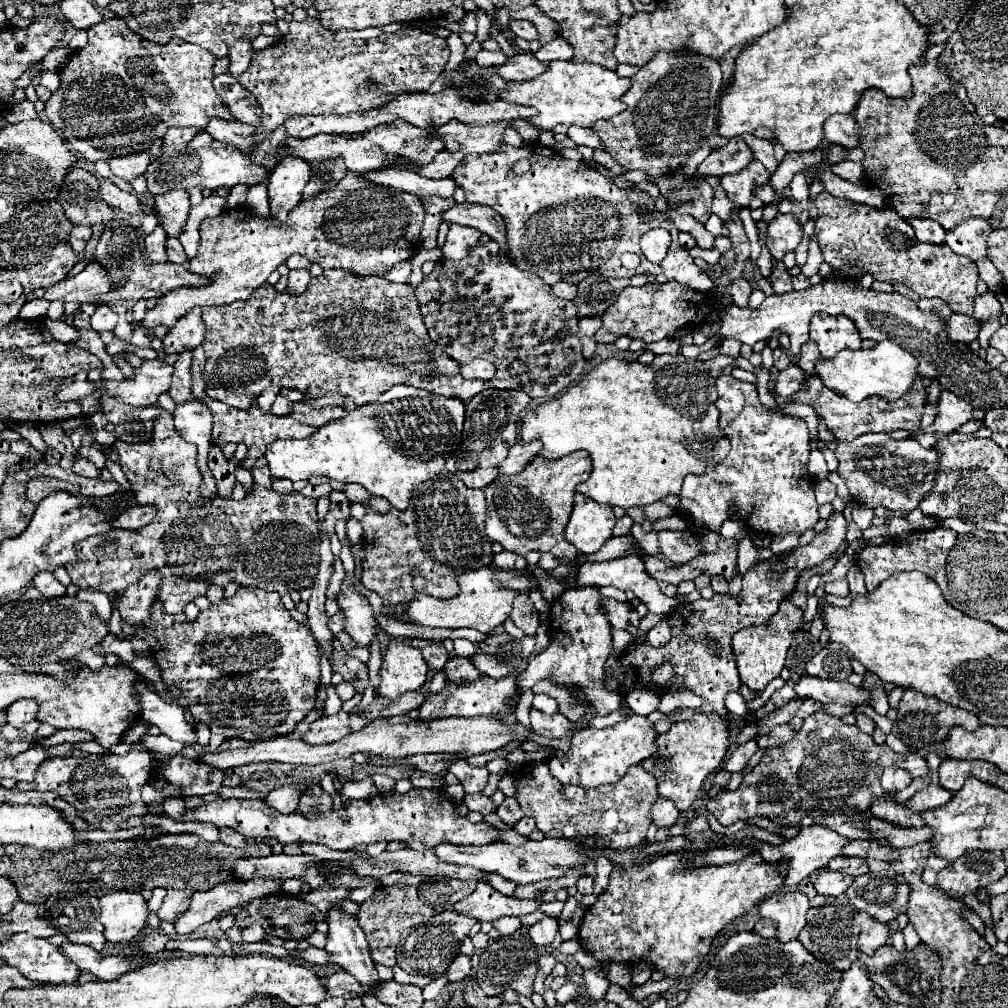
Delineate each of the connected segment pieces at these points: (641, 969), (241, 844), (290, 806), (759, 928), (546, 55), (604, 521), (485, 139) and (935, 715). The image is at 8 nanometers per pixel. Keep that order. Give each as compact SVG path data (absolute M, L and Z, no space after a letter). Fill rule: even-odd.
M641 961L632 967L631 980L635 985L643 985L650 980L654 969L645 961Z
M229 828L229 833L219 835L219 841L225 845L231 845L231 847L239 847L239 849L247 847L247 839L231 828Z
M291 783L291 785L277 787L265 797L265 803L271 805L273 809L279 809L281 813L293 813L293 811L297 811L299 799L307 791L307 787L309 785L305 785L305 783Z
M759 919L753 931L759 933L761 937L777 937L777 925L771 919Z
M557 37L555 41L551 41L547 45L541 45L539 51L535 51L533 55L539 61L557 61L557 59L571 61L573 59L573 49L571 49L571 45L567 45L567 41L563 41L563 37Z
M575 493L575 505L565 529L567 541L571 541L579 553L591 555L611 537L615 515L609 505L599 505L581 493Z
M451 121L437 129L435 137L443 137L447 151L455 153L493 153L503 143L503 133L507 127L513 127L511 123L499 123L499 125L485 125L475 127L461 121Z
M905 689L905 695L897 707L897 721L893 723L893 733L913 751L913 753L919 753L923 757L927 757L929 753L937 753L941 755L943 753L943 741L947 739L949 735L949 729L955 727L955 725L961 725L965 727L967 731L975 731L981 723L979 719L969 713L969 711L963 711L963 709L957 709L957 707L951 707L947 703L941 703L939 699L935 697L927 697L915 689Z

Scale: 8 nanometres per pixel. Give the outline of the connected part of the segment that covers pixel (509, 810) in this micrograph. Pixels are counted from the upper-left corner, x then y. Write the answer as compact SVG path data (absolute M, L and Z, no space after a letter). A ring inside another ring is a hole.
M505 797L505 801L497 807L497 815L501 817L503 823L507 823L509 827L513 827L519 819L523 819L523 811L519 807L519 803L515 801L515 797Z

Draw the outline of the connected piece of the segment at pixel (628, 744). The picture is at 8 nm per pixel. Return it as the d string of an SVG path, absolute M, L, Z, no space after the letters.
M619 691L619 697L621 697L619 709L625 711L623 721L619 721L617 725L607 727L607 729L587 727L587 729L575 733L571 739L571 749L567 753L555 751L555 757L549 759L551 775L557 781L561 781L563 785L579 785L585 789L599 787L605 783L615 783L615 781L619 781L619 777L623 777L627 773L629 767L639 765L641 761L645 761L657 753L655 723L651 723L647 717L631 713L623 691Z

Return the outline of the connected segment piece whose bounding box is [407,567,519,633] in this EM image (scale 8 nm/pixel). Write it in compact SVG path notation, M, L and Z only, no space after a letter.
M483 567L483 569L459 575L459 587L461 587L459 597L451 601L439 601L427 595L415 597L415 601L407 605L407 621L423 627L449 627L449 629L471 627L481 633L489 633L489 631L495 631L511 615L513 599L519 595L519 591L501 585L501 581L497 579L491 567Z

